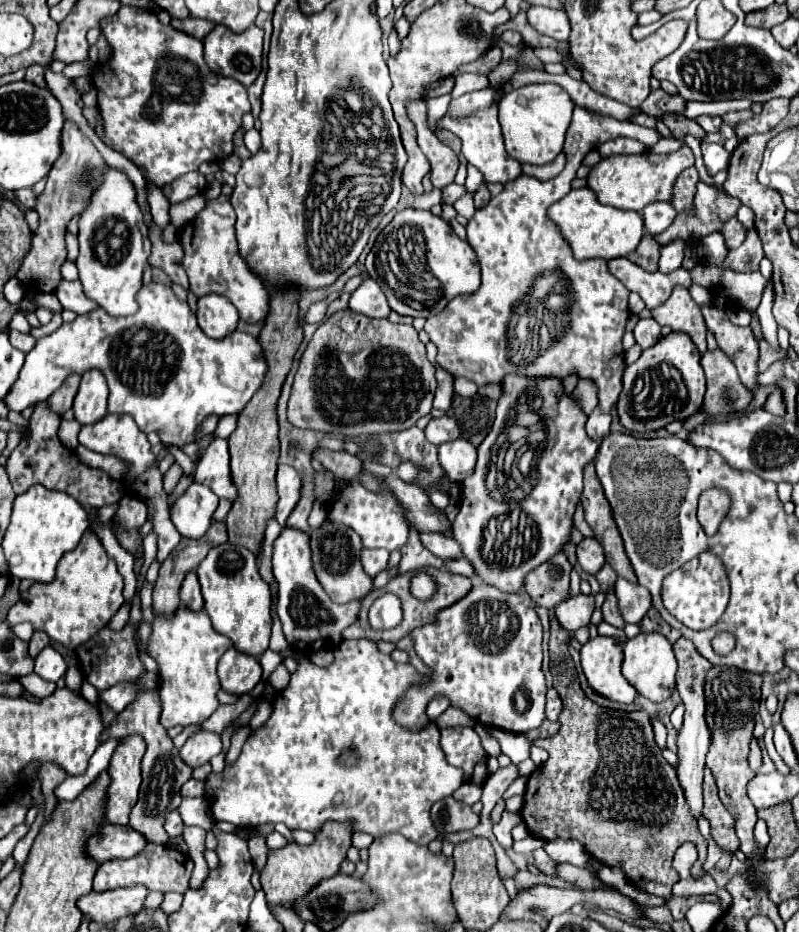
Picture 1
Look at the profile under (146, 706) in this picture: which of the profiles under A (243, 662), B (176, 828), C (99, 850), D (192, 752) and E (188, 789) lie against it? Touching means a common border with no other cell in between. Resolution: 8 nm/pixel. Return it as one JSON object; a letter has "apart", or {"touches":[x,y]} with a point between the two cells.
{"A":"apart","B":{"touches":[164,822]},"C":{"touches":[138,833]},"D":{"touches":[184,762]},"E":{"touches":[181,786]}}

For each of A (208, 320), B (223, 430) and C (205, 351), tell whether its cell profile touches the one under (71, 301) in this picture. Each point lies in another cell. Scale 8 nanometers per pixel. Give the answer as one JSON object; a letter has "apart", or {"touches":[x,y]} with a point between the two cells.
{"A":"apart","B":"apart","C":{"touches":[88,312]}}

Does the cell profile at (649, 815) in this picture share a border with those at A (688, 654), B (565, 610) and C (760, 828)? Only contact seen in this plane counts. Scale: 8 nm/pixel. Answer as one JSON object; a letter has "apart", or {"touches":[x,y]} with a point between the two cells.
{"A":{"touches":[684,794]},"B":{"touches":[563,626]},"C":"apart"}

